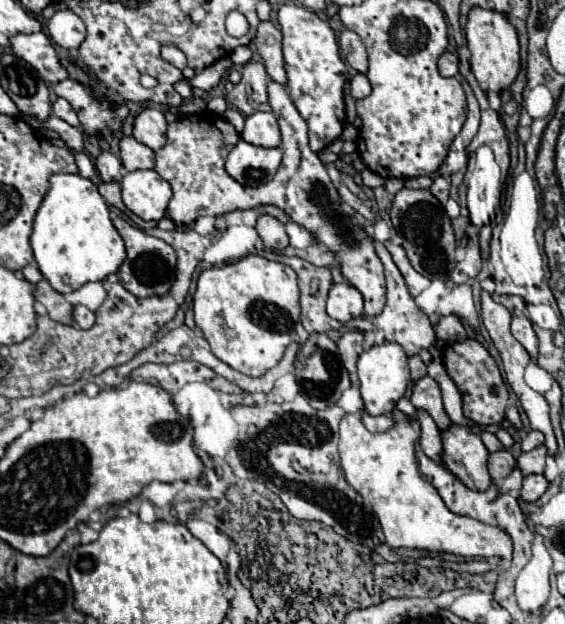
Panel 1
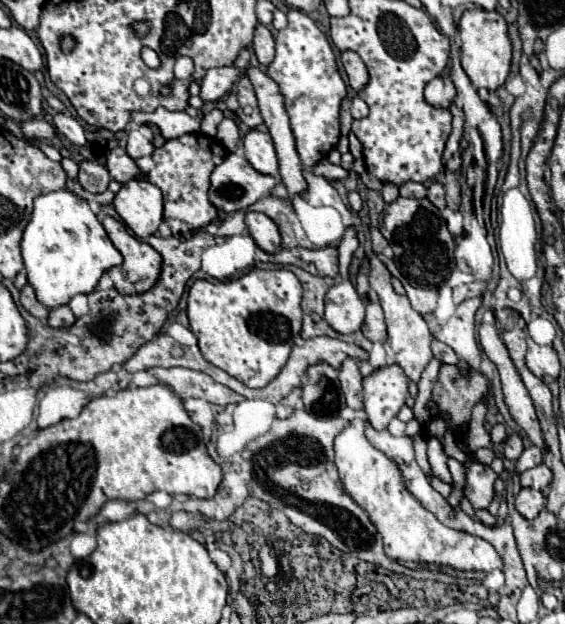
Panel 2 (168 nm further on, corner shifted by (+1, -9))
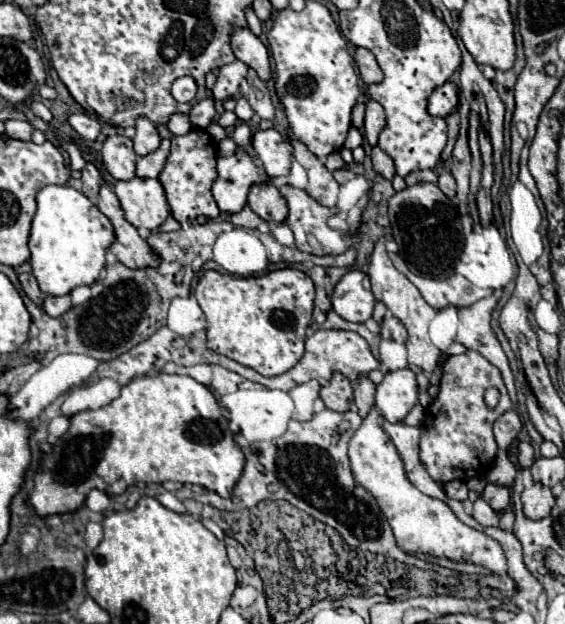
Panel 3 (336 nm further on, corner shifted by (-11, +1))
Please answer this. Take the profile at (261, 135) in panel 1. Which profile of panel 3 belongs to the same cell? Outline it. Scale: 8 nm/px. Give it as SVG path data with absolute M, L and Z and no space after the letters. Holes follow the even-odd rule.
M274 128L258 130L252 138L252 146L254 146L256 156L262 162L268 178L288 176L290 162L292 162L292 152L286 148L280 132L276 132Z

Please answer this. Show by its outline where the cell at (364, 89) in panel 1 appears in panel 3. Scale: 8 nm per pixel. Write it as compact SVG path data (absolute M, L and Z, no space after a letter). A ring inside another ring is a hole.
M370 100L366 104L366 118L364 118L364 136L370 142L370 146L376 146L378 134L384 130L384 126L386 126L384 108L378 102Z

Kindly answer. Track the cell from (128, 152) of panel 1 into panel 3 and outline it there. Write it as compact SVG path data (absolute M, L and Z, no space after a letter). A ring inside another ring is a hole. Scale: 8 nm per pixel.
M112 134L102 144L102 164L114 180L132 180L136 174L136 152L132 140L120 134Z

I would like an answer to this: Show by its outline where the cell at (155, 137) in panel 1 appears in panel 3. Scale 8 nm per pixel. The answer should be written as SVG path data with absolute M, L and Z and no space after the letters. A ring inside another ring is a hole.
M138 118L136 122L136 136L132 138L134 150L138 156L146 156L160 146L160 136L156 126L148 118Z

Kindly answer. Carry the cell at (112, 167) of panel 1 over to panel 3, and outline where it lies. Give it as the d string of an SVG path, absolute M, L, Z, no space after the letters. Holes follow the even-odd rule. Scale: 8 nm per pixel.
M86 164L86 168L82 170L82 194L86 194L92 202L96 200L96 196L98 196L98 190L100 190L100 186L104 184L104 180L102 180L102 176L100 176L100 172L98 172L98 168L94 166L94 164Z

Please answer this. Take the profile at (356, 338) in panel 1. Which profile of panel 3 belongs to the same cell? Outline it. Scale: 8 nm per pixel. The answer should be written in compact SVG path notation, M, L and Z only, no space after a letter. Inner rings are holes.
M362 376L356 386L354 386L354 402L358 406L358 414L364 418L370 408L374 406L374 394L376 394L376 386L366 378Z

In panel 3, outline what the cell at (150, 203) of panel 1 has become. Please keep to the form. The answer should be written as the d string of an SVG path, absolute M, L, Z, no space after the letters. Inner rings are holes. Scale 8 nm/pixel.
M136 176L126 182L116 182L114 192L124 210L124 218L136 228L156 230L170 216L164 188L158 180Z

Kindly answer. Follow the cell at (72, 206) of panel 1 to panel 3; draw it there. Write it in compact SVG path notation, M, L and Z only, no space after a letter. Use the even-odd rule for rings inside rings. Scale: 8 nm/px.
M46 186L36 194L36 214L30 228L30 264L32 274L44 294L70 294L76 286L90 286L100 278L106 266L104 254L114 242L110 220L76 188Z

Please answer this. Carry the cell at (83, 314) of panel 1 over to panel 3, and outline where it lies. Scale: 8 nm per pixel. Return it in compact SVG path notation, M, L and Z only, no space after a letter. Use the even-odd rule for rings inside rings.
M46 296L46 298L44 298L44 304L42 304L42 310L44 310L48 316L62 316L62 314L68 312L70 308L72 308L70 296Z

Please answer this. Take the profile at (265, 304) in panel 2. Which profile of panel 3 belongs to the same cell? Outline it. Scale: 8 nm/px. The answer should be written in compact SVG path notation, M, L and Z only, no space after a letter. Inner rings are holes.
M284 268L264 276L238 278L206 270L194 288L194 298L206 316L208 348L214 352L254 368L262 376L284 374L302 358L314 302L314 284L304 272Z

